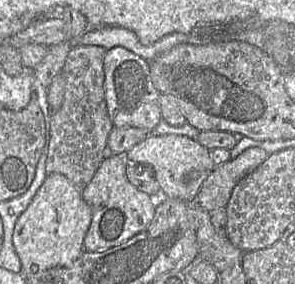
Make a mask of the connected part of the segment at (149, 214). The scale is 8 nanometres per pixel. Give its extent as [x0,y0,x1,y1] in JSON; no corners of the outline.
[81,154,155,251]

